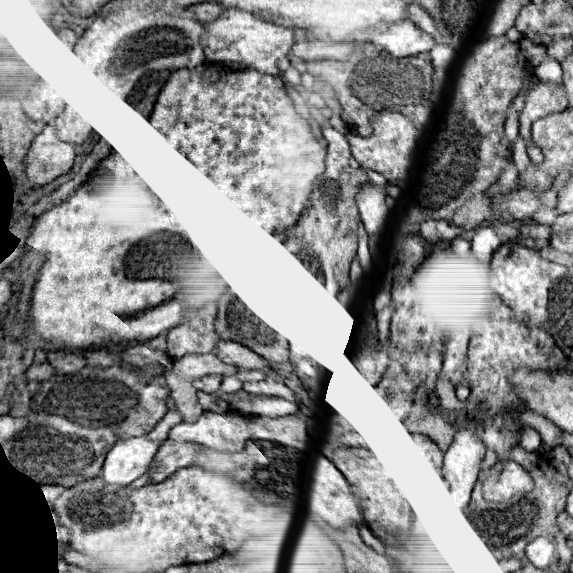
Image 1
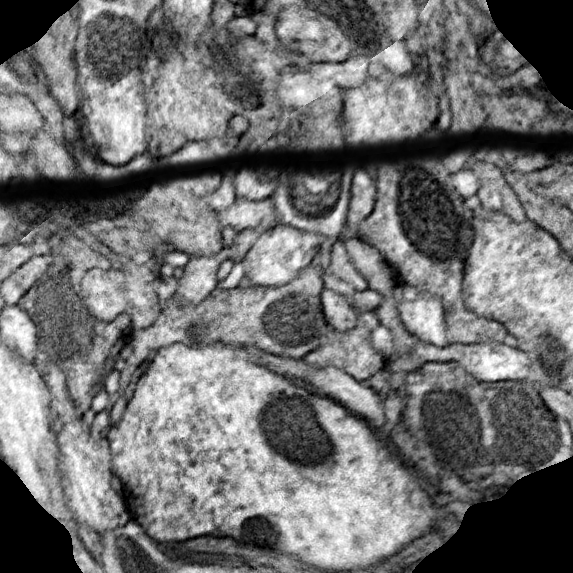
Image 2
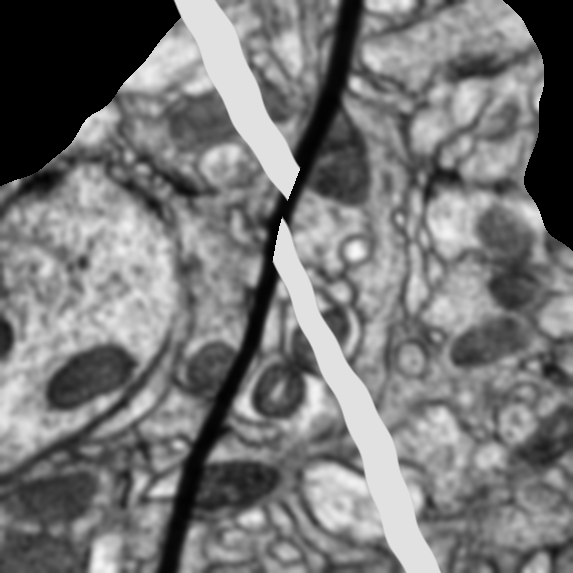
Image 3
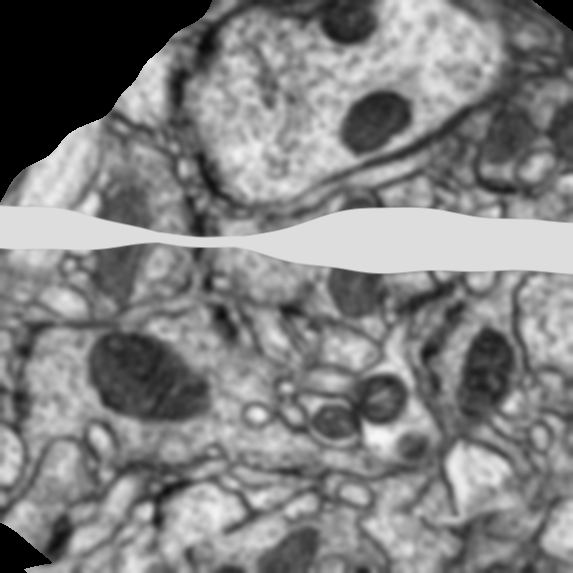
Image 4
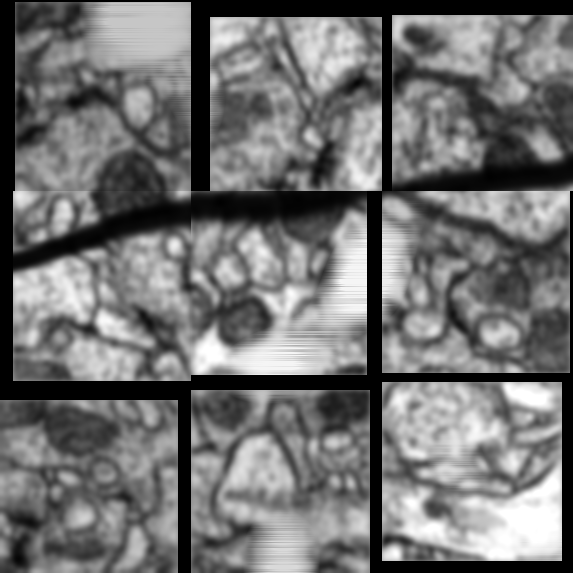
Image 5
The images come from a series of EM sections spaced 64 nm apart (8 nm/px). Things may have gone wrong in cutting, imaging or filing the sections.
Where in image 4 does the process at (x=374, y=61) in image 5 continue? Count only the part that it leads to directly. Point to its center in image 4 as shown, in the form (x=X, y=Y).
(x=187, y=52)

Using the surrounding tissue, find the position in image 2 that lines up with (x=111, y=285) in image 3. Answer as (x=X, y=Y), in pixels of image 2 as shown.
(x=204, y=417)

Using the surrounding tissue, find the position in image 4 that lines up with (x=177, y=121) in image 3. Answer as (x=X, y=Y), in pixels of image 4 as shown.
(x=129, y=194)

